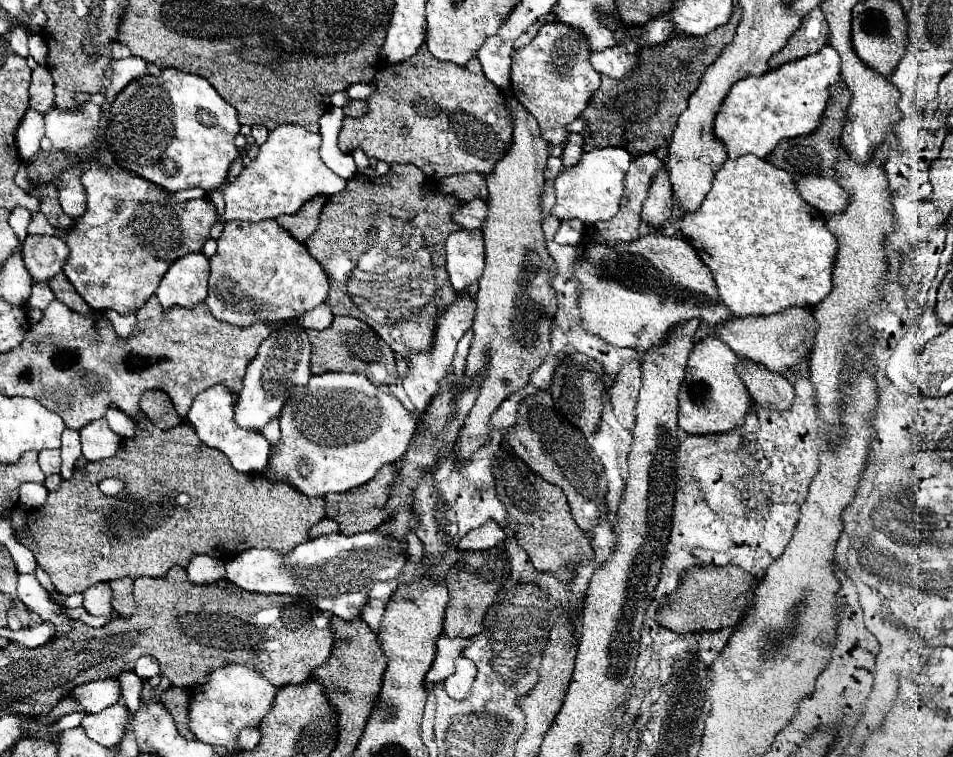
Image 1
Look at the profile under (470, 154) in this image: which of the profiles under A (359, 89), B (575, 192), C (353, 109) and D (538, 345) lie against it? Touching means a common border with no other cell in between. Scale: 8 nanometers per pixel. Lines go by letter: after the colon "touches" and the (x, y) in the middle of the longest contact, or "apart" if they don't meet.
A: touches (375, 90)
B: apart
C: touches (360, 116)
D: touches (512, 134)

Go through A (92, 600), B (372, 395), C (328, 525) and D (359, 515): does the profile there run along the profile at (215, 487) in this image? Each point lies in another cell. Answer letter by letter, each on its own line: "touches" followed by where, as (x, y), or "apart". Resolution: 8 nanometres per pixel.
A: touches (96, 584)
B: touches (299, 491)
C: touches (313, 525)
D: touches (325, 507)

